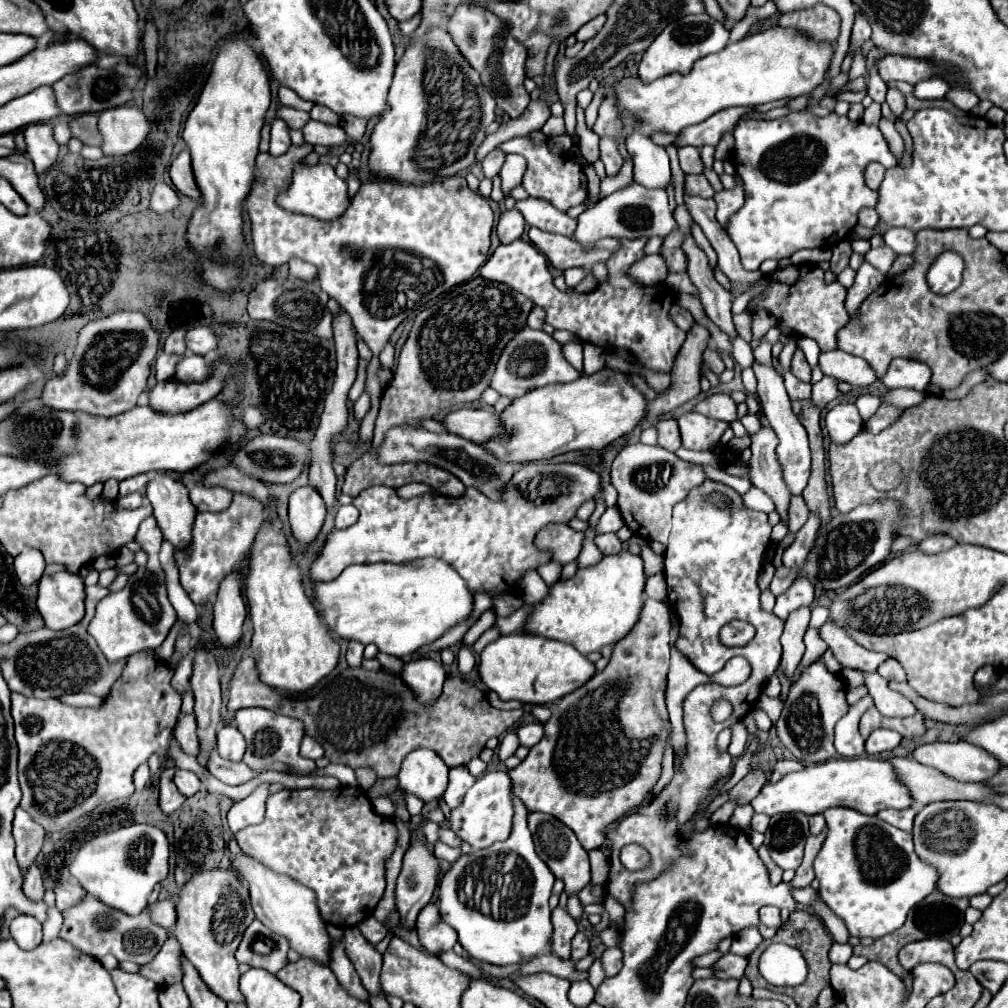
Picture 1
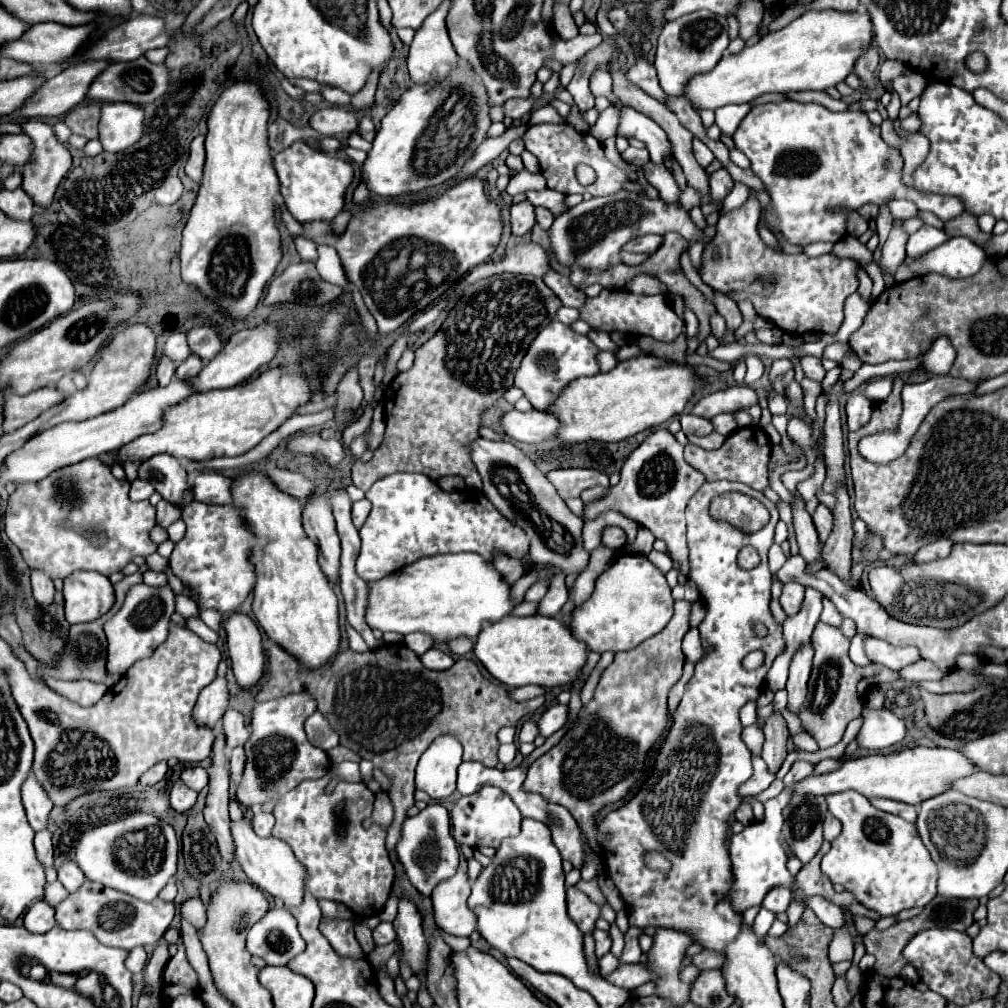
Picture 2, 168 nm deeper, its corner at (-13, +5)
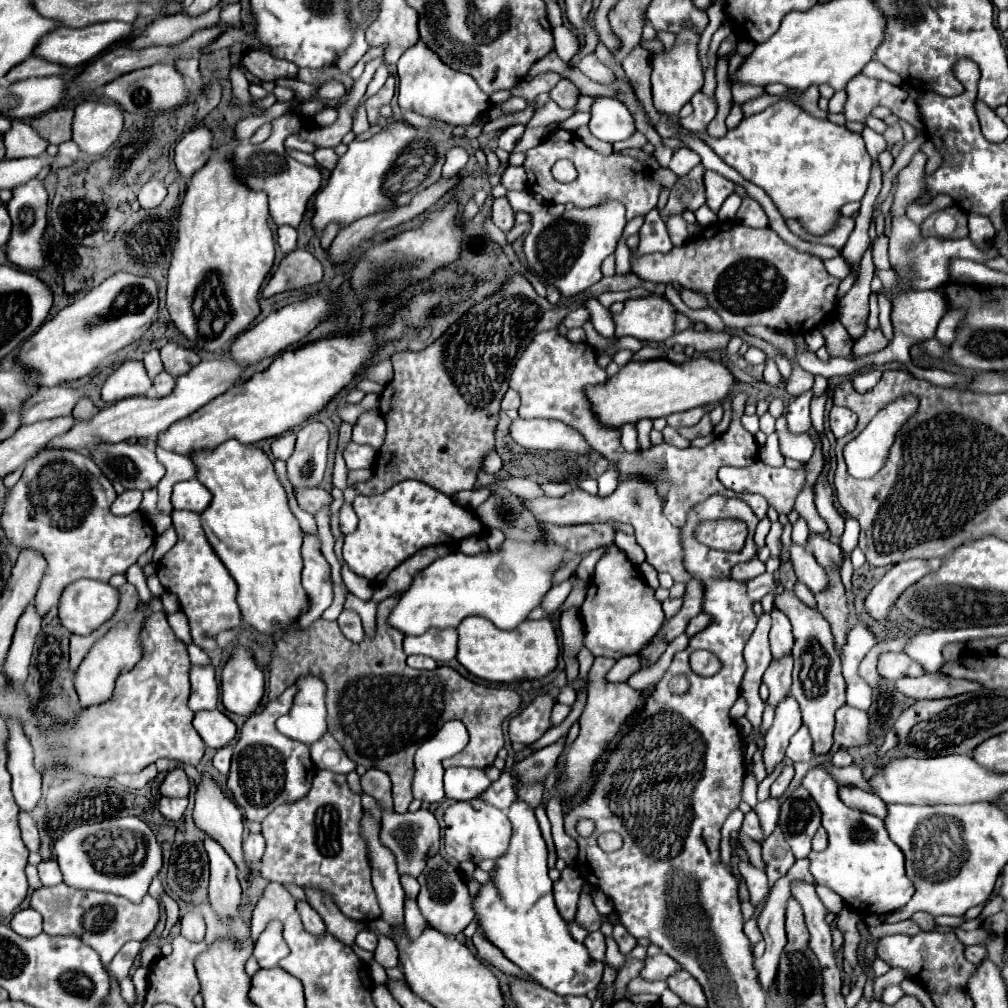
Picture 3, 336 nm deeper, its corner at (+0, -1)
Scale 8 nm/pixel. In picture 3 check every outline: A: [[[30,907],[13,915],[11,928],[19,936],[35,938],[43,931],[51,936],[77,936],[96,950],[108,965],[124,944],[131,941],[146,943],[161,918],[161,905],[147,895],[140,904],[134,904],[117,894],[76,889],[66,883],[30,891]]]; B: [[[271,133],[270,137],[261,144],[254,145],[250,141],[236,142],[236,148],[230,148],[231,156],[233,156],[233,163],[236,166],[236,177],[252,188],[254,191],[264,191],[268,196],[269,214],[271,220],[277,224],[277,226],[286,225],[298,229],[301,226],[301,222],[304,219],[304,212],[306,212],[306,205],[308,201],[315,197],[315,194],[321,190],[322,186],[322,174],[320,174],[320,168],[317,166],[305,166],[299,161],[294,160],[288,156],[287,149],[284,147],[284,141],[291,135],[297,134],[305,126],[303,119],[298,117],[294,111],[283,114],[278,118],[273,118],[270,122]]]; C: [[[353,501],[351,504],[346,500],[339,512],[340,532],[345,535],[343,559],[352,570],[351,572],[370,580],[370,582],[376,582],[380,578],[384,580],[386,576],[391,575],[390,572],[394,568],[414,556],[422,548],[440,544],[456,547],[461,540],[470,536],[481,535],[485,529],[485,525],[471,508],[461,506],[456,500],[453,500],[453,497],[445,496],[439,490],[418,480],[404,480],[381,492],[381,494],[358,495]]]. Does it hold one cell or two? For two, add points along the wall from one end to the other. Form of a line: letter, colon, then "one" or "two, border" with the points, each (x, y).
A: two, border (30, 907), (33, 907), (40, 914), (43, 930)
B: one
C: two, border (353, 504), (352, 507), (358, 521), (355, 528), (345, 535)

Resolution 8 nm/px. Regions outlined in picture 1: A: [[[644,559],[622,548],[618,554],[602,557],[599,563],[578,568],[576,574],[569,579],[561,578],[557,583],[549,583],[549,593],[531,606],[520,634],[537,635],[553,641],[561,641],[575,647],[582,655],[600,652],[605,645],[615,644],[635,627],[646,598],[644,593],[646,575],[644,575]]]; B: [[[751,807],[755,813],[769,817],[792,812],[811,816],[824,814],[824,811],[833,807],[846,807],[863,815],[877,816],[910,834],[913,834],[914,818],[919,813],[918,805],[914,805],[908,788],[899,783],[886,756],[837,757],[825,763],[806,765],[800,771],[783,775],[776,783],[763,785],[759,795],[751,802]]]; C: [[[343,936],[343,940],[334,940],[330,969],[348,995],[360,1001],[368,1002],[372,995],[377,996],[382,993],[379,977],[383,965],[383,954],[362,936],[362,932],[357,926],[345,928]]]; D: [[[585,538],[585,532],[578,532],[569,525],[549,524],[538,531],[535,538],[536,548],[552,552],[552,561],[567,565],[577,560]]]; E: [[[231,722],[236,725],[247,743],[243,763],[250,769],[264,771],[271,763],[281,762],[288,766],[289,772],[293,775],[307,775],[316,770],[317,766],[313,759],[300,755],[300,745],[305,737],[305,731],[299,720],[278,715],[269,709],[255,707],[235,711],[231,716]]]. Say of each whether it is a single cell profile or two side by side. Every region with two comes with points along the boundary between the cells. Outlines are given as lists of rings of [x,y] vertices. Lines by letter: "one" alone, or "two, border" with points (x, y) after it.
A: one
B: two, border (913, 805), (905, 808), (884, 808), (877, 815)
C: two, border (343, 940), (342, 944), (345, 955), (352, 963), (361, 985), (370, 996)
D: one
E: one

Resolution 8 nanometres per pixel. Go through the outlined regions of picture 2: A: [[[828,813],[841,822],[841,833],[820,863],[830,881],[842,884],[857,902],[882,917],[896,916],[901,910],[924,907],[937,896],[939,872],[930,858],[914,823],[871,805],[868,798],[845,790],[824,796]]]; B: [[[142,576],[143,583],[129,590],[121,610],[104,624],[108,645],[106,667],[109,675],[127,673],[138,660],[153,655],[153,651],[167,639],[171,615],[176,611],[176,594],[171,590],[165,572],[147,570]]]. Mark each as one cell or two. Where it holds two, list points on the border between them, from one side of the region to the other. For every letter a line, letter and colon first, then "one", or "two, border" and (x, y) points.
A: one
B: two, border (143, 583), (153, 587), (168, 584)

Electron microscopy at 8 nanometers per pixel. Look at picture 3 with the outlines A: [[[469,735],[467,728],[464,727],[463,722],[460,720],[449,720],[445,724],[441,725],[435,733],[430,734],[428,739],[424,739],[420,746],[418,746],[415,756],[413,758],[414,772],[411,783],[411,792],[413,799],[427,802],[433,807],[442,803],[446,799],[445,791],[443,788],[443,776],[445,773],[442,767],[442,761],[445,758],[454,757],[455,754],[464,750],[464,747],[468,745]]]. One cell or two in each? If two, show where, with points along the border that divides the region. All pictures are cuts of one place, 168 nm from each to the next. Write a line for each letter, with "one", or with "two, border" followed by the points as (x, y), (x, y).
A: one

